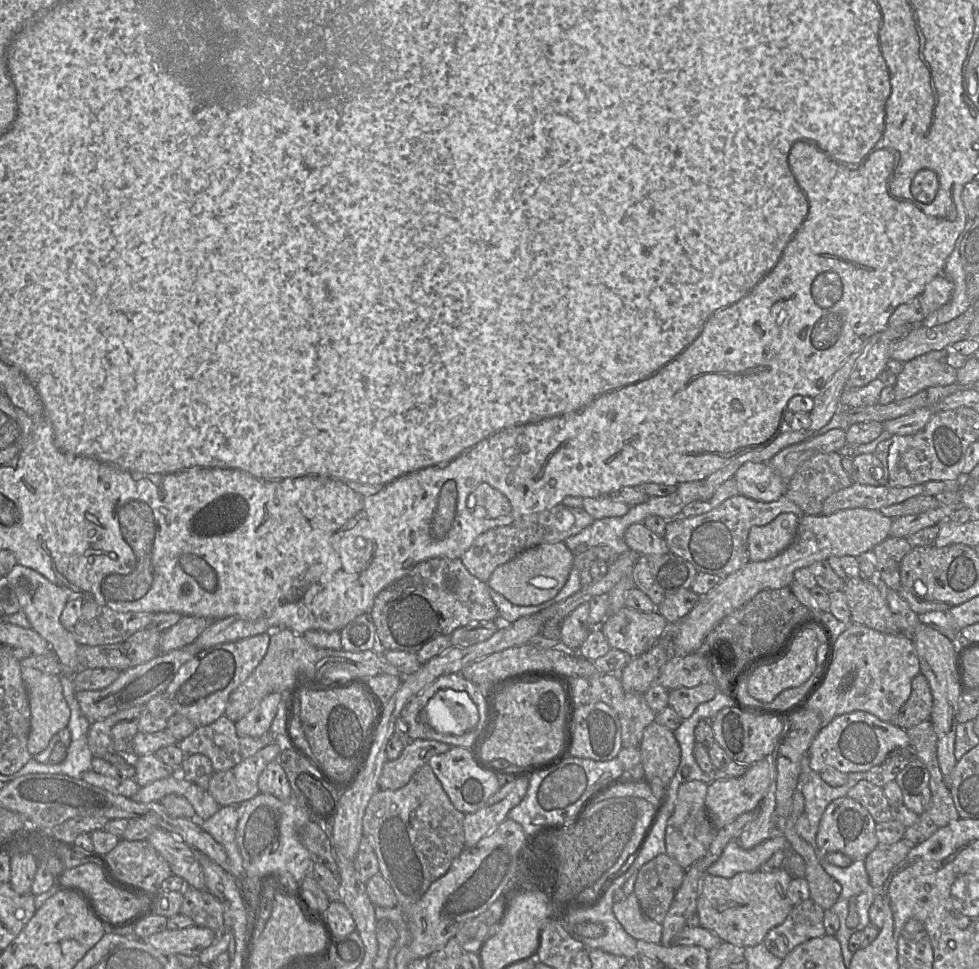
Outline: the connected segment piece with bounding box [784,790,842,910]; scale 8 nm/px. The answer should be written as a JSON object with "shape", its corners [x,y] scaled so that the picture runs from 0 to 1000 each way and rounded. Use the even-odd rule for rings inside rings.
{"shape":[[[813,815],[805,842],[802,860],[806,875],[817,881],[823,892],[822,907],[826,912],[827,927],[842,939],[849,938],[856,930],[860,915],[838,892],[832,876],[822,868],[813,857],[816,843],[822,838],[822,825],[818,816]]]}

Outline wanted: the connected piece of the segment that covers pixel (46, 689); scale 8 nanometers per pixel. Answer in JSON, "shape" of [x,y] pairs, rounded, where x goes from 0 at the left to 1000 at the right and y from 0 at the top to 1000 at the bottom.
{"shape":[[[22,688],[21,697],[32,733],[32,748],[28,773],[33,781],[35,781],[47,773],[54,759],[68,750],[73,734],[64,716],[63,701],[61,698],[44,695],[32,688]]]}

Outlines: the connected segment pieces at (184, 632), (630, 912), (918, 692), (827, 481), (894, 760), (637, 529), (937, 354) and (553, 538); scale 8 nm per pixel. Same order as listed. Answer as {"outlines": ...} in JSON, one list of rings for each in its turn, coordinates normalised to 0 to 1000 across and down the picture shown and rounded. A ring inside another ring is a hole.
{"outlines":[[[[186,636],[179,645],[165,652],[163,674],[172,674],[196,664],[217,641],[220,640],[203,636]]],[[[648,922],[633,931],[627,931],[625,939],[637,960],[649,970],[675,973],[676,955],[658,944]]],[[[943,696],[932,701],[931,710],[930,719],[909,745],[923,753],[950,743],[953,730],[949,704]]],[[[857,466],[837,467],[825,473],[814,482],[808,494],[804,496],[801,512],[812,519],[821,530],[838,531],[841,518],[848,511],[870,499],[868,491],[860,482],[859,474]]],[[[931,769],[910,776],[904,785],[888,796],[882,797],[882,805],[902,812],[915,805],[917,798],[932,784],[937,782],[937,776]]],[[[657,540],[640,544],[637,551],[640,563],[651,573],[676,573],[683,571],[677,554],[665,549]]],[[[954,361],[925,375],[913,398],[914,414],[928,411],[954,398],[967,398],[978,394],[978,381],[967,374],[967,361]]],[[[570,520],[563,525],[532,533],[520,542],[497,547],[485,555],[481,563],[472,572],[470,578],[481,593],[497,602],[509,584],[521,579],[528,572],[551,561],[576,559],[607,538],[608,536],[593,523]]]]}

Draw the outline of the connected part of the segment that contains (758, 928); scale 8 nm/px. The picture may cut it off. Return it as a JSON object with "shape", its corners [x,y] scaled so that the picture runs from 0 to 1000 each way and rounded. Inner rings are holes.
{"shape":[[[800,897],[791,900],[757,900],[747,906],[719,903],[712,928],[715,957],[729,962],[737,972],[765,977],[779,973],[787,959],[802,950],[810,933],[804,920],[809,905]]]}

